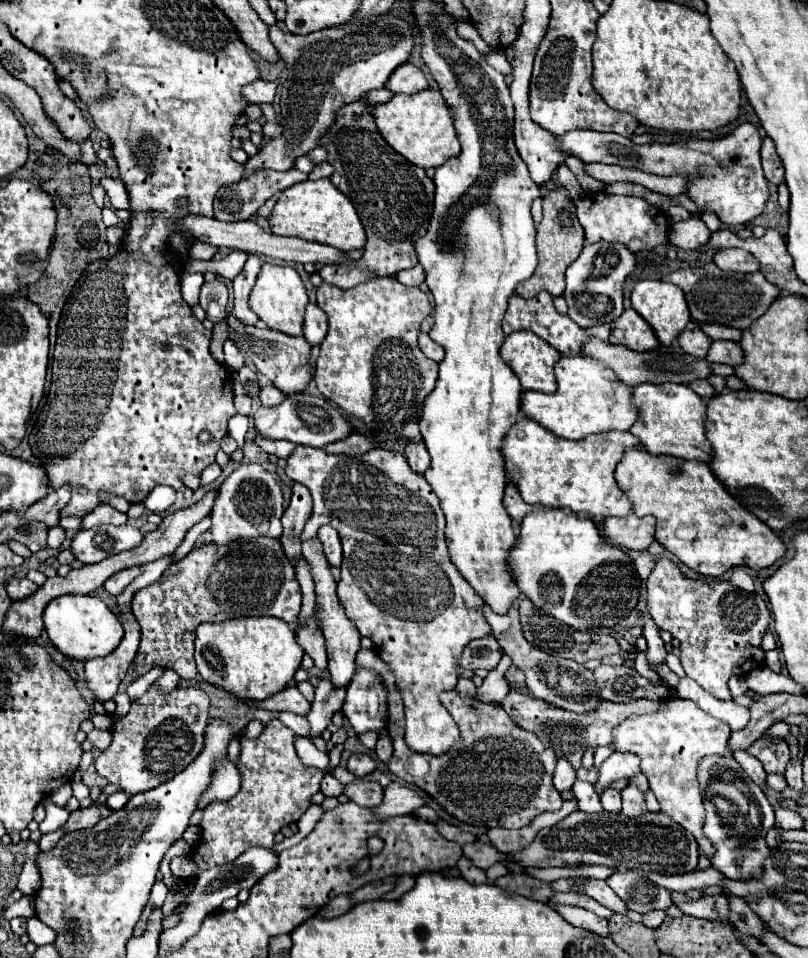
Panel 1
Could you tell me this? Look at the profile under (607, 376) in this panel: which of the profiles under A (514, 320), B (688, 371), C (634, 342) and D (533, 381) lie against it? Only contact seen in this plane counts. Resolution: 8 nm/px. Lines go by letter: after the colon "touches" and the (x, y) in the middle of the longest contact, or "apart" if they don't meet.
A: touches (570, 356)
B: touches (607, 366)
C: apart
D: touches (555, 381)

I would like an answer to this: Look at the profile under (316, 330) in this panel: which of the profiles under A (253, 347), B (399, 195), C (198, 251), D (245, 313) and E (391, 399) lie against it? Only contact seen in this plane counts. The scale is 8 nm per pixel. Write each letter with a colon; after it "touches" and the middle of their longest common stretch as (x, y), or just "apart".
A: touches (306, 341)
B: apart
C: apart
D: apart
E: touches (327, 321)

